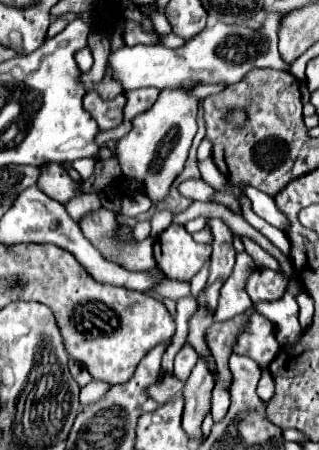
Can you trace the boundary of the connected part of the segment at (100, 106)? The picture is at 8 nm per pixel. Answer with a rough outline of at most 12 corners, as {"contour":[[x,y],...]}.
{"contour":[[93,89],[83,97],[85,111],[101,131],[123,123],[123,93],[103,99]]}

